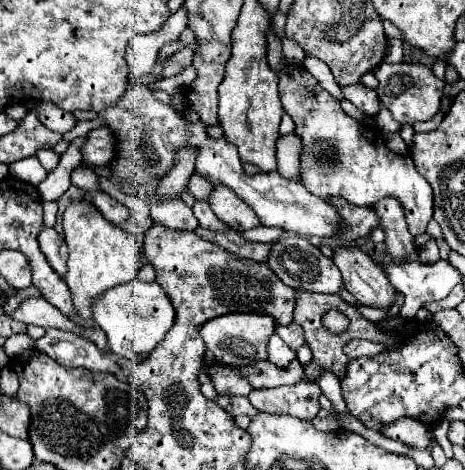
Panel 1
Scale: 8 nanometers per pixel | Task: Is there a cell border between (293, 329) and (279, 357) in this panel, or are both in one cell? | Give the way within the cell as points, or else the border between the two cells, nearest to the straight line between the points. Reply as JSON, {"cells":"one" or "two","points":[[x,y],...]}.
{"cells":"two","points":[[275,332],[291,348],[291,351],[295,352],[296,354]]}

